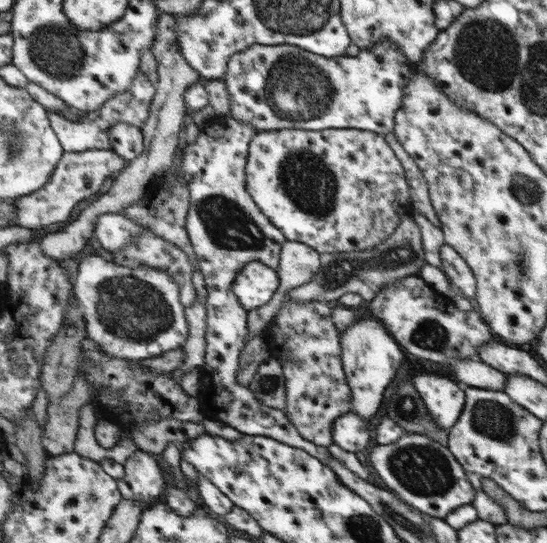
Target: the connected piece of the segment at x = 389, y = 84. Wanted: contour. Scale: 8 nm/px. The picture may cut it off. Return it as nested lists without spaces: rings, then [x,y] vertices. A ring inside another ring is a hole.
[[[390,40],[372,49],[360,49],[357,56],[341,57],[323,57],[296,45],[252,45],[230,57],[222,81],[230,93],[228,115],[257,127],[257,132],[288,128],[360,129],[385,136],[396,128],[397,110],[404,104],[406,88],[412,81],[412,65],[405,52]]]

